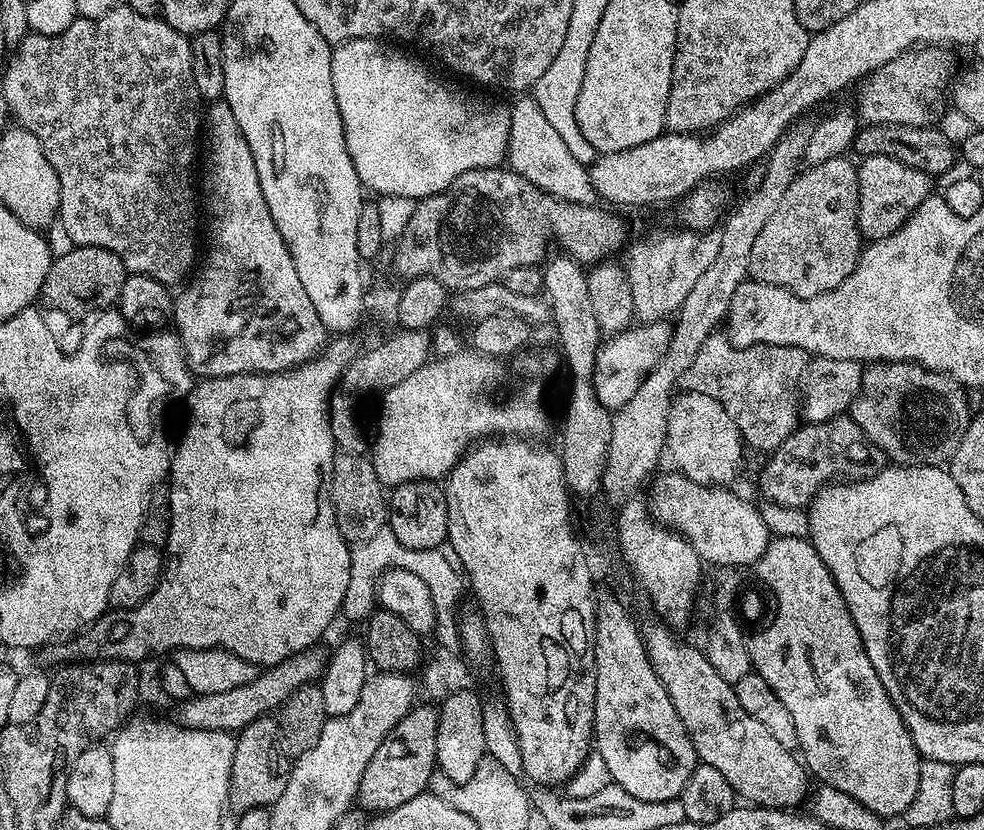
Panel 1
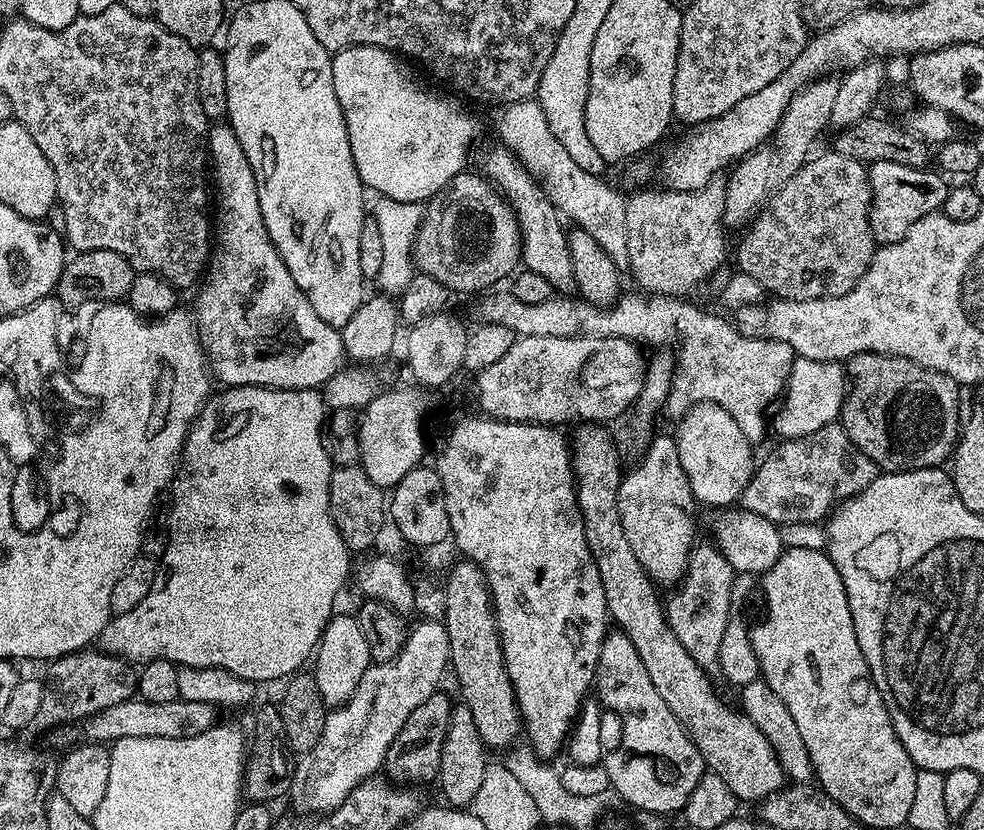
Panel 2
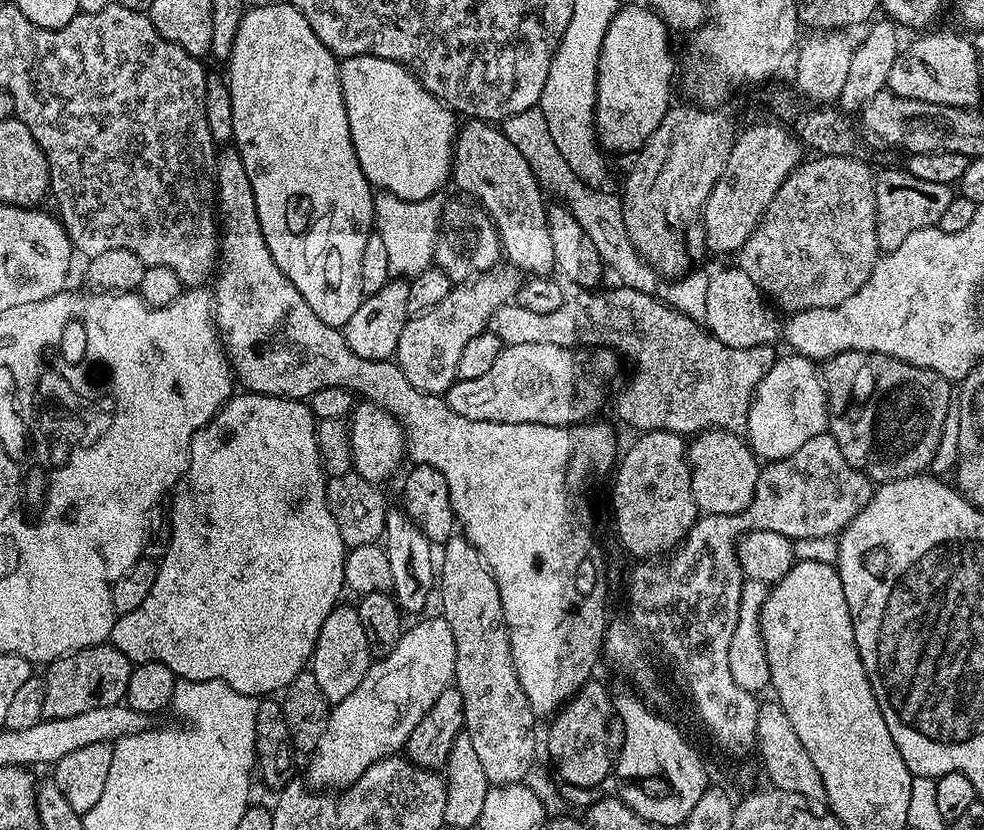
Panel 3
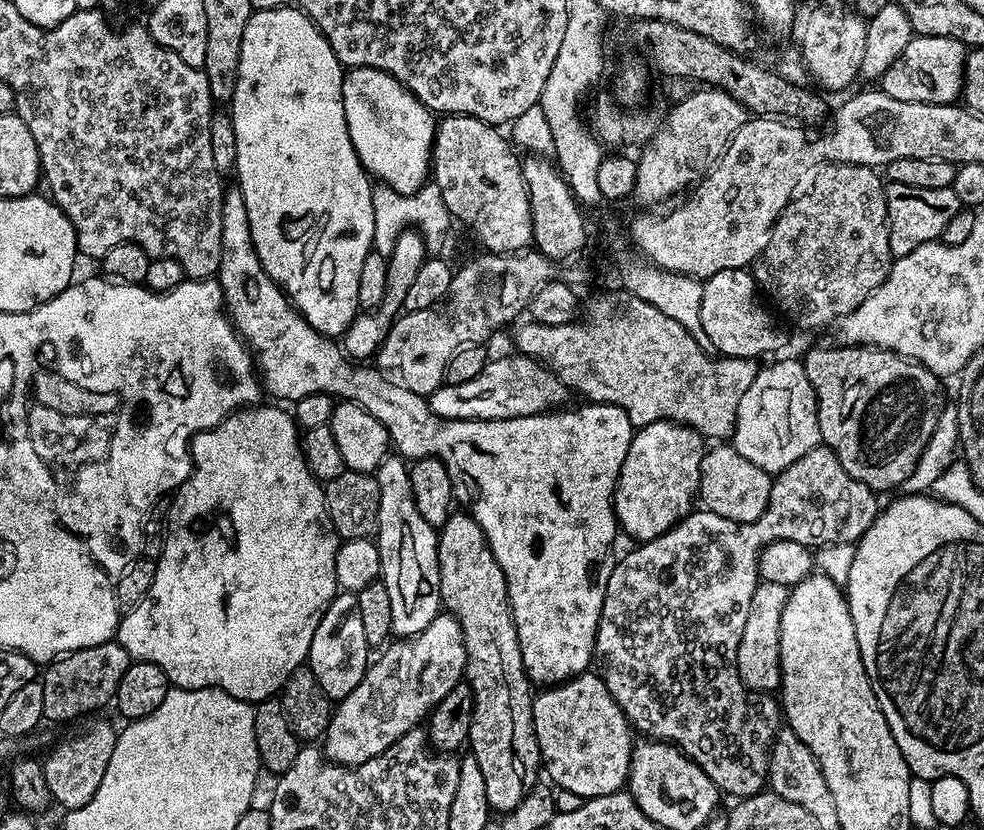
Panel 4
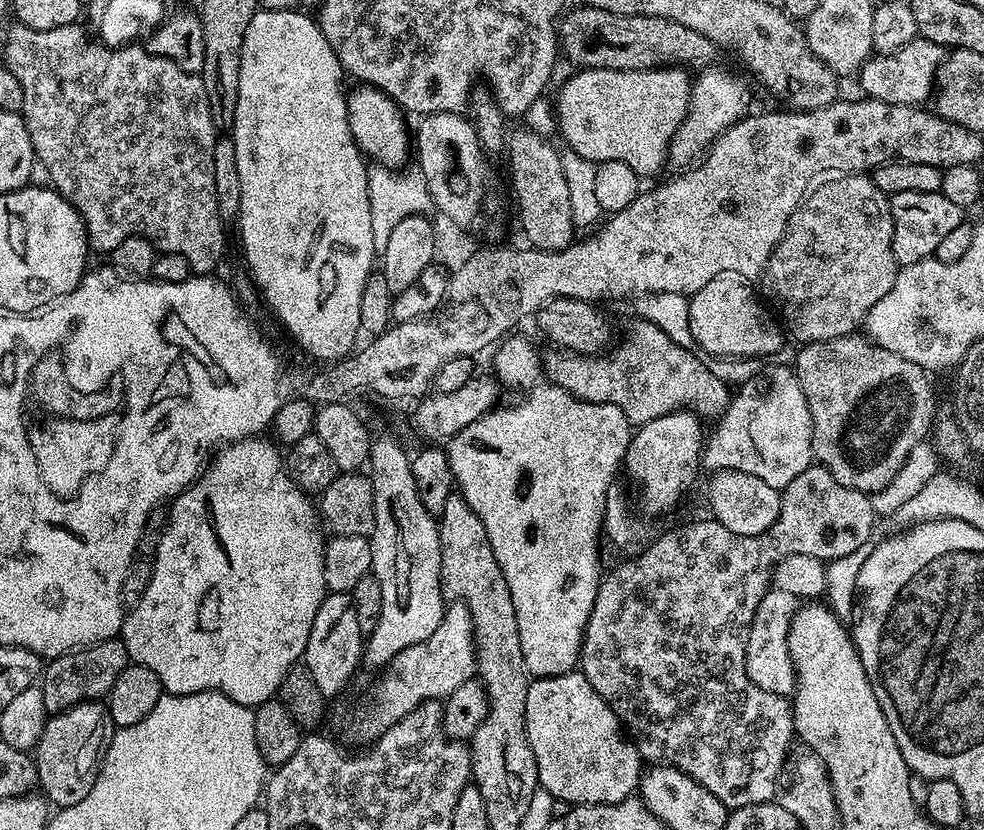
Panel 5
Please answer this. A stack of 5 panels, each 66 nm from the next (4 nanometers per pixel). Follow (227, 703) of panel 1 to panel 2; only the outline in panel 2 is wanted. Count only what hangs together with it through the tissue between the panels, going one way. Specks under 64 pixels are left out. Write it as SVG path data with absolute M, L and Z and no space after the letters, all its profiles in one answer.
M133 698L126 702L118 702L118 706L108 706L98 714L89 716L83 721L83 739L88 742L107 745L122 738L182 738L183 736L197 736L217 724L216 706L207 699L171 700L170 702L146 702Z

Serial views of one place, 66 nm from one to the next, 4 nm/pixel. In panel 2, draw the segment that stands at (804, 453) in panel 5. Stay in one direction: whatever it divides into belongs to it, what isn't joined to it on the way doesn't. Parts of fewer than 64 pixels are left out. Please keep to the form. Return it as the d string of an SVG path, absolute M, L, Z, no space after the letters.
M801 356L792 364L792 373L782 393L774 420L774 432L784 440L797 440L800 436L814 434L822 426L837 423L840 408L846 395L846 368L835 360L811 360Z

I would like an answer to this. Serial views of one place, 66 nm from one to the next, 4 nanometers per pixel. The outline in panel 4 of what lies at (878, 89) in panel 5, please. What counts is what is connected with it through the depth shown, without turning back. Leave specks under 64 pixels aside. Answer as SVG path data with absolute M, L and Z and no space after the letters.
M913 35L910 46L878 81L879 91L898 98L901 102L926 102L927 104L955 104L964 91L964 61L966 46L954 38Z

